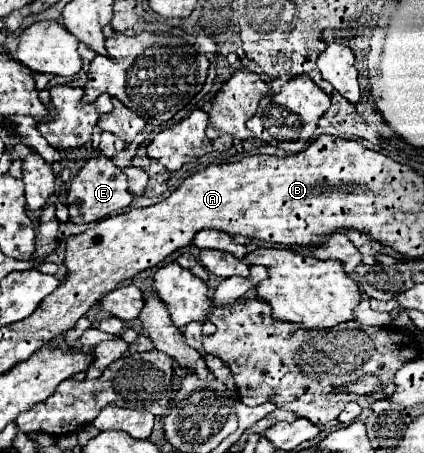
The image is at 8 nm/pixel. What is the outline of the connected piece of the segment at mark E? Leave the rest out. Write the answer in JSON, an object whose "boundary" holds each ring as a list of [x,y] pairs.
{"boundary":[[[95,157],[85,161],[79,175],[71,181],[71,191],[67,195],[67,207],[69,207],[69,221],[71,223],[95,223],[105,217],[115,215],[117,211],[129,207],[133,195],[127,189],[127,177],[125,173],[113,165],[107,157]]]}

